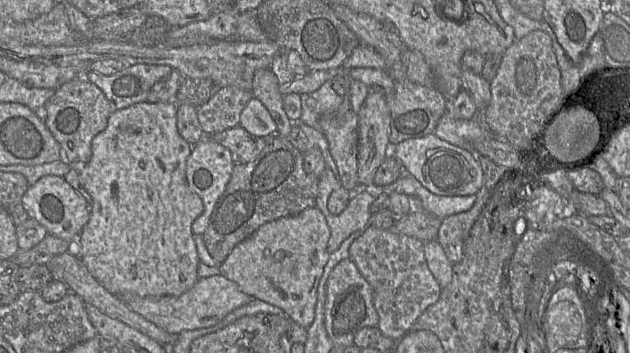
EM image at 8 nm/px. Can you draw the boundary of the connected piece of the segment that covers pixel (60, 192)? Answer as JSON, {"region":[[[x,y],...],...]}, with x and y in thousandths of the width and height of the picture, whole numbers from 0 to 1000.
{"region":[[[87,496],[68,499],[46,527],[35,555],[35,581],[46,618],[70,640],[78,663],[108,686],[124,674],[143,618],[137,567],[100,501]]]}

